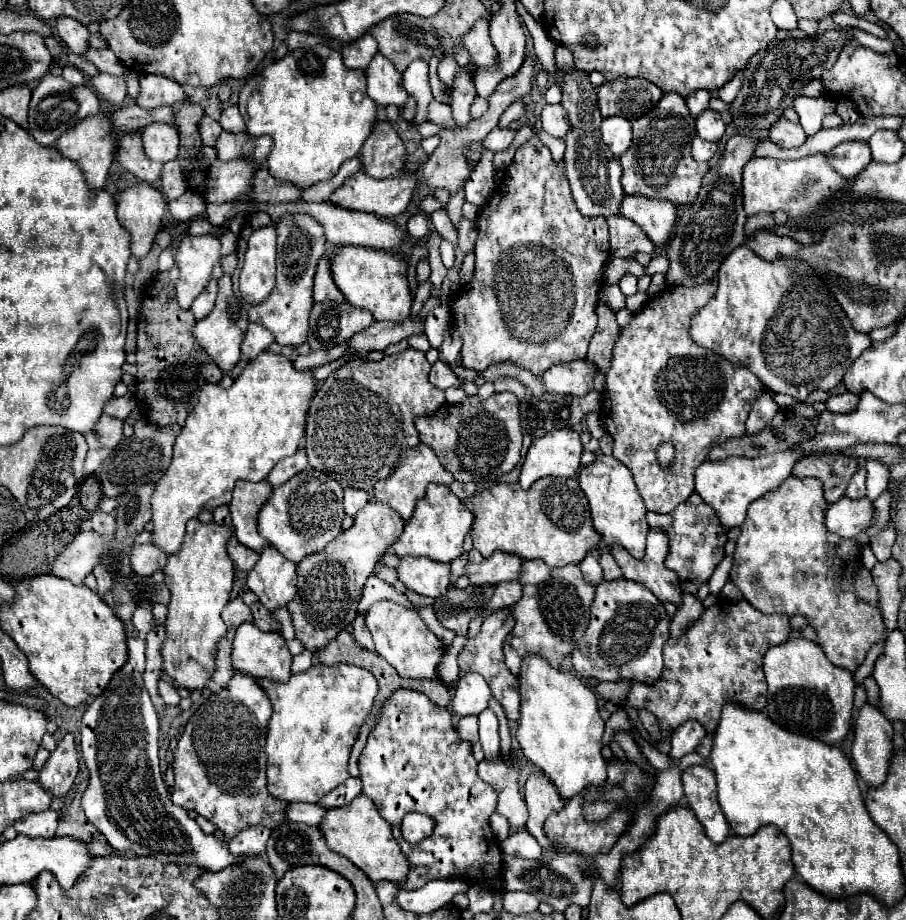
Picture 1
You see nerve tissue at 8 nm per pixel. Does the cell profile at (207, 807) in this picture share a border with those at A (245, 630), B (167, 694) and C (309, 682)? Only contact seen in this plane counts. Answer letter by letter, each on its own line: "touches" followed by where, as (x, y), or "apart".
A: touches (246, 674)
B: apart
C: touches (265, 743)

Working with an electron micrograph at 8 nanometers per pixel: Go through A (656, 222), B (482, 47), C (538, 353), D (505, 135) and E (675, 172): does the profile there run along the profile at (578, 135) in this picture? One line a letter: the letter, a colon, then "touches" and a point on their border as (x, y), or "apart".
A: touches (621, 205)
B: apart
C: touches (574, 200)
D: apart
E: touches (620, 177)

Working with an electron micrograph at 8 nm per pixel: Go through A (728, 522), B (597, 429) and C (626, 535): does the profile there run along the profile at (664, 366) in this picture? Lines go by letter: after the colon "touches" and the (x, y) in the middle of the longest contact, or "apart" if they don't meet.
A: touches (694, 475)
B: touches (602, 423)
C: touches (633, 478)

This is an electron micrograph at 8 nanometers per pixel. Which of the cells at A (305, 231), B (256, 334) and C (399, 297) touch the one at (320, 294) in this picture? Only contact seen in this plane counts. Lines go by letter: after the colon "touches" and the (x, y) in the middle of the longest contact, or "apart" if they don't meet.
A: touches (314, 276)
B: apart
C: touches (332, 279)

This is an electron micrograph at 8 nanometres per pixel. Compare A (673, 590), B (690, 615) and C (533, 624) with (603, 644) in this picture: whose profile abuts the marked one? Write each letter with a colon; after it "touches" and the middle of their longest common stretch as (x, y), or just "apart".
A: touches (644, 587)
B: touches (668, 629)
C: touches (587, 621)

